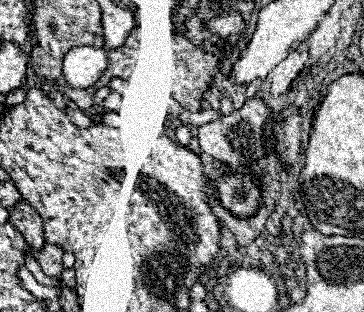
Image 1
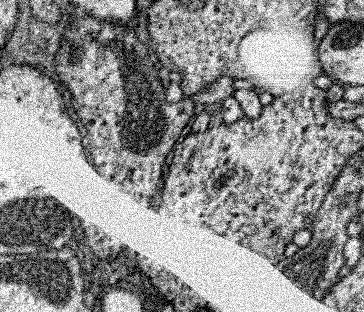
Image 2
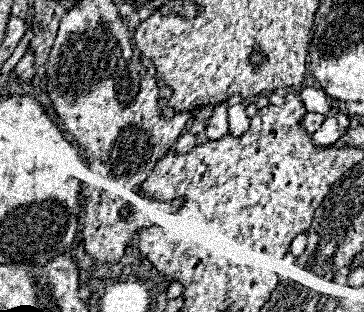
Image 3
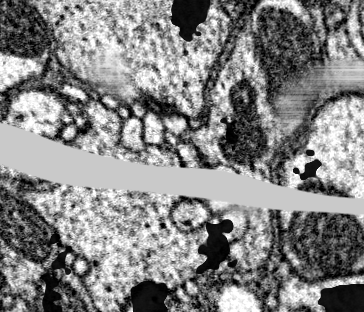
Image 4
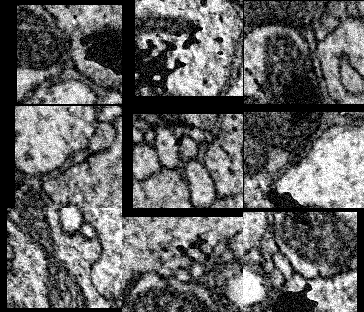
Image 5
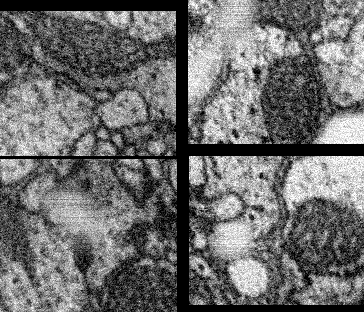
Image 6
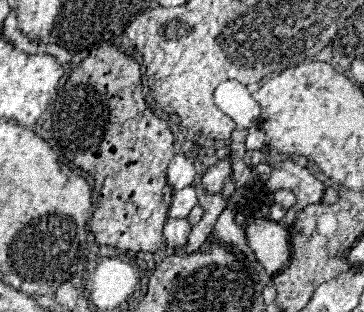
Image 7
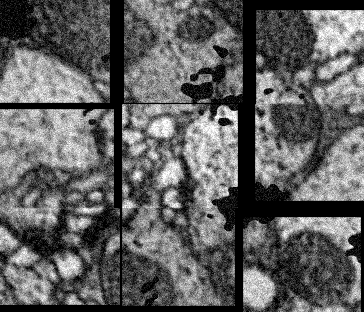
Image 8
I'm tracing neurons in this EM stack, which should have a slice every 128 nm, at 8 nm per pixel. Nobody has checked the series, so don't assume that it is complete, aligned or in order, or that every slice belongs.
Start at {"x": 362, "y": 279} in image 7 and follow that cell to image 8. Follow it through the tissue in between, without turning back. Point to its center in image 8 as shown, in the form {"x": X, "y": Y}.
{"x": 29, "y": 290}

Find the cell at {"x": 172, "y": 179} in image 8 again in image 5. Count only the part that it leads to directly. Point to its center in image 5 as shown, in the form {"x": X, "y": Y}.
{"x": 204, "y": 196}

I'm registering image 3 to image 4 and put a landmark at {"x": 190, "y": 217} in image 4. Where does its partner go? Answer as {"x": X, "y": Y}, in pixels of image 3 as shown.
{"x": 172, "y": 199}

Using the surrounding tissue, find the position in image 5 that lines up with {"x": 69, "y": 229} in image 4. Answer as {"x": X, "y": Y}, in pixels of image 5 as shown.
{"x": 72, "y": 208}

